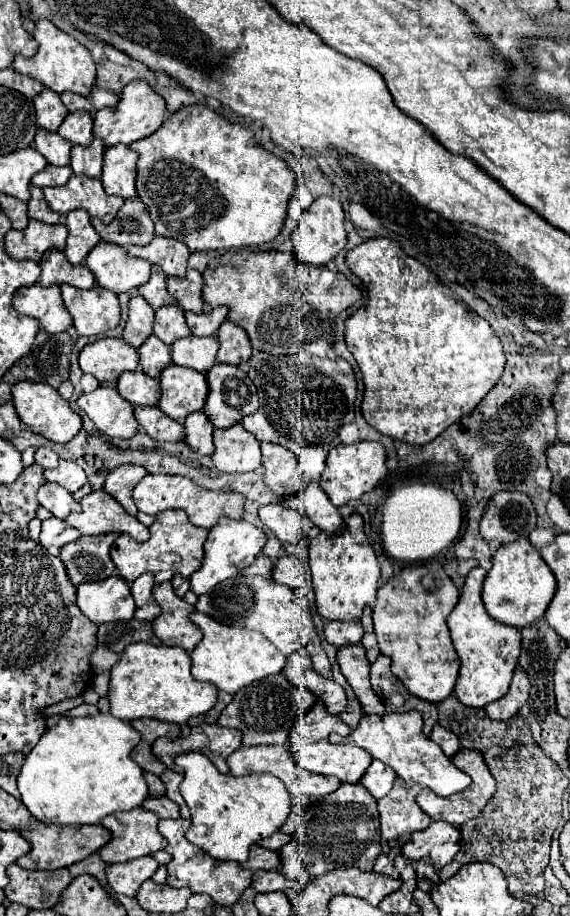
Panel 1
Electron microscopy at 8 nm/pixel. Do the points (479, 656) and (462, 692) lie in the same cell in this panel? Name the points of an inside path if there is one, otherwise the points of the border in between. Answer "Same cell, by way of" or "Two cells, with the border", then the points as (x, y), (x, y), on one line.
Same cell, by way of (487, 663), (467, 684)

